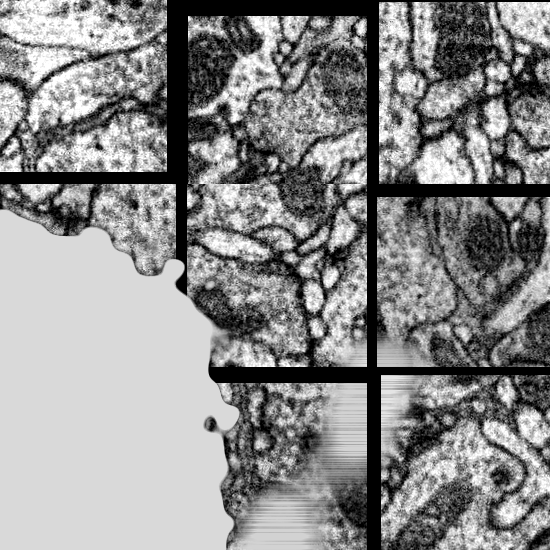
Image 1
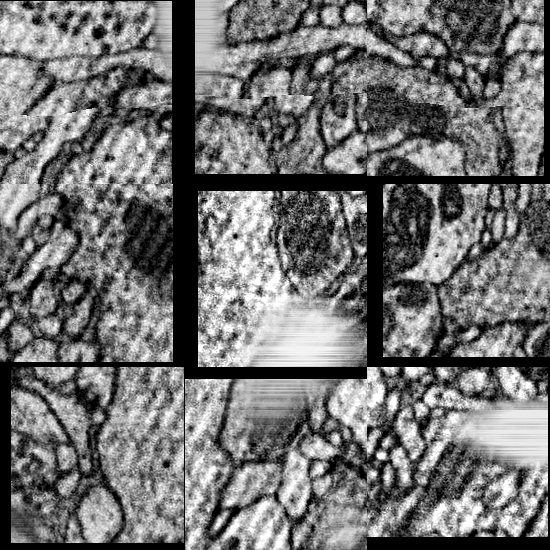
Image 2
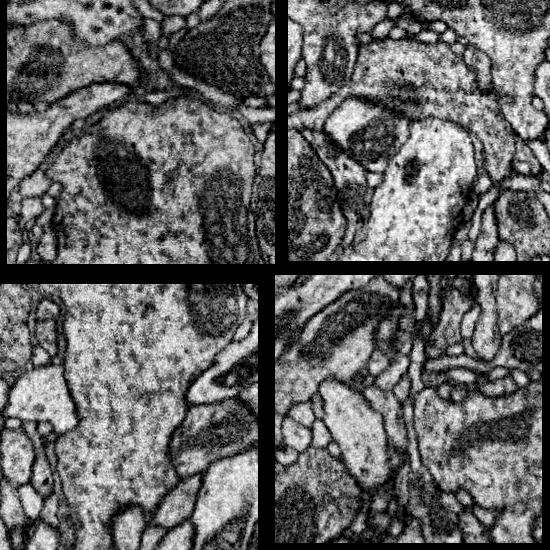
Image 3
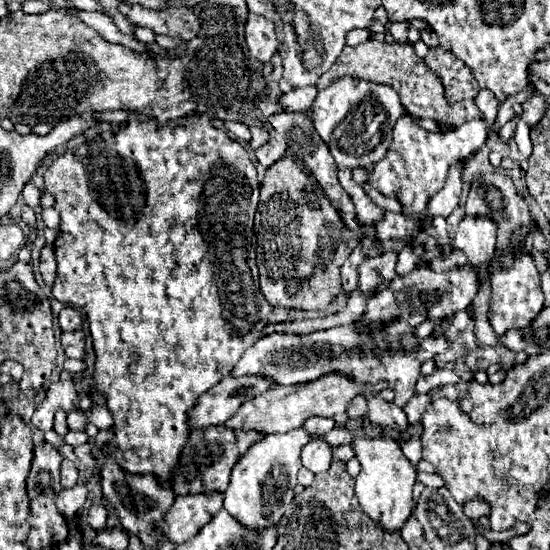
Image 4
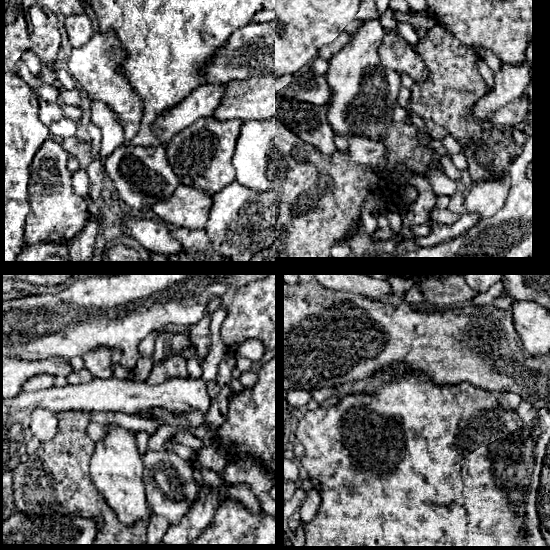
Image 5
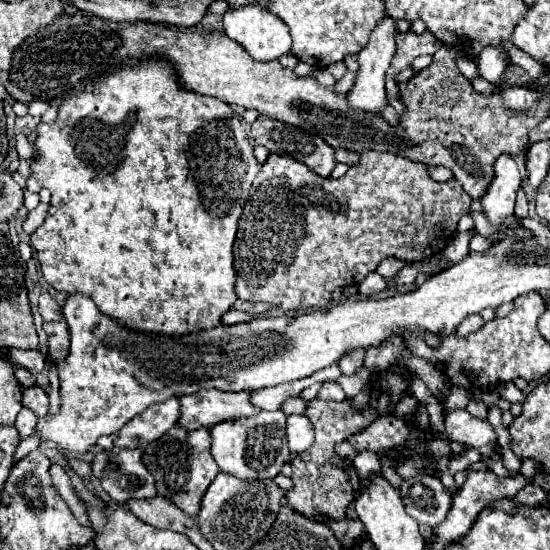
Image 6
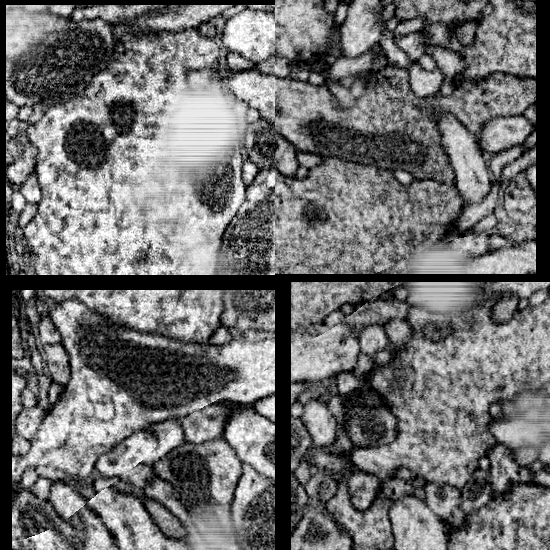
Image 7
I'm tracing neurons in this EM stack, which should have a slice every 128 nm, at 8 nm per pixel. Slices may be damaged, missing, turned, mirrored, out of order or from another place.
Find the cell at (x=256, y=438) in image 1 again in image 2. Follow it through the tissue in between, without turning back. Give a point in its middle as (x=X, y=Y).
(x=64, y=241)

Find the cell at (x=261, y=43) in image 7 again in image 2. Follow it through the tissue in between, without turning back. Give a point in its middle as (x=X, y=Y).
(x=271, y=87)

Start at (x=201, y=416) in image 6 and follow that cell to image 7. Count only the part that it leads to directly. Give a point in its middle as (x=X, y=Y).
(x=202, y=423)

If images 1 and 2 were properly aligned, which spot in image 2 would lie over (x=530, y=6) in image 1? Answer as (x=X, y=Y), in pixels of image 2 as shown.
(x=349, y=383)

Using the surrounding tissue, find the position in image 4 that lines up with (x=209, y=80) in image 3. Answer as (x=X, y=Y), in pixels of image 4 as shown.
(x=213, y=106)

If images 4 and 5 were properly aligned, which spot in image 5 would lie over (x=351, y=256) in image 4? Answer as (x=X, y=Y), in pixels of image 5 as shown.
(x=335, y=210)

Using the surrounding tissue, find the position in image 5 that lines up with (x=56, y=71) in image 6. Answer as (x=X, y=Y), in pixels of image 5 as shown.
(x=327, y=354)

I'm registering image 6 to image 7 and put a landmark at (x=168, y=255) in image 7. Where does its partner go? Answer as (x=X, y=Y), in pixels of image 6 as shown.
(x=175, y=243)

